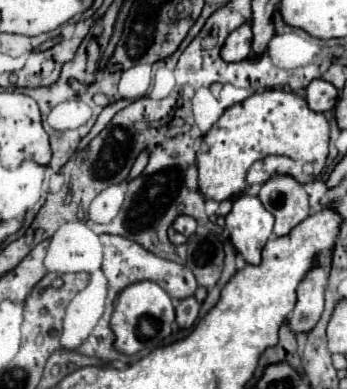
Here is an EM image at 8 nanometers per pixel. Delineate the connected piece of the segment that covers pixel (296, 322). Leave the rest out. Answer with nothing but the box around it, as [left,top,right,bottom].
[288,267,328,333]

